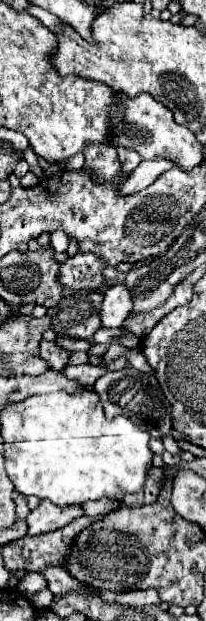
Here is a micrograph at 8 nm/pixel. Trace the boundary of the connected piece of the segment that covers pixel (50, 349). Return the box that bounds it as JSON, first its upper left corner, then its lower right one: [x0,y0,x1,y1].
[40,341,72,371]

